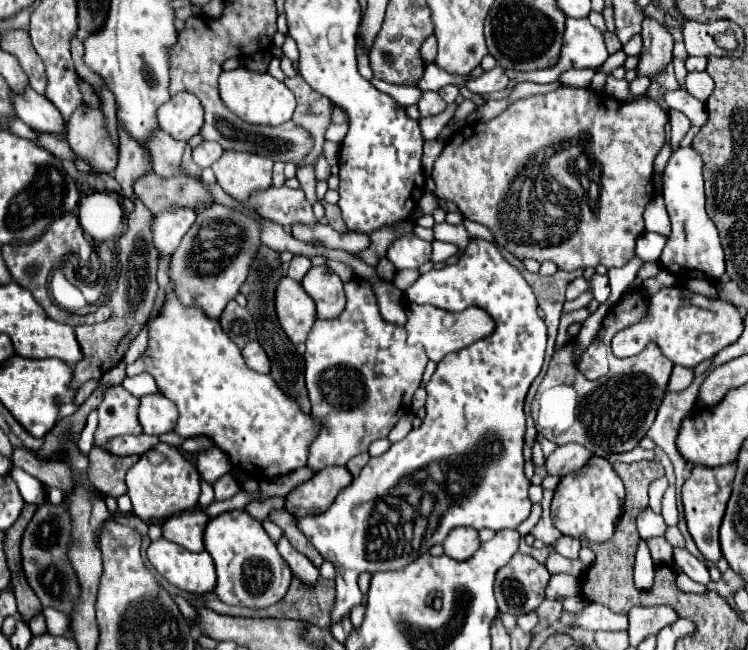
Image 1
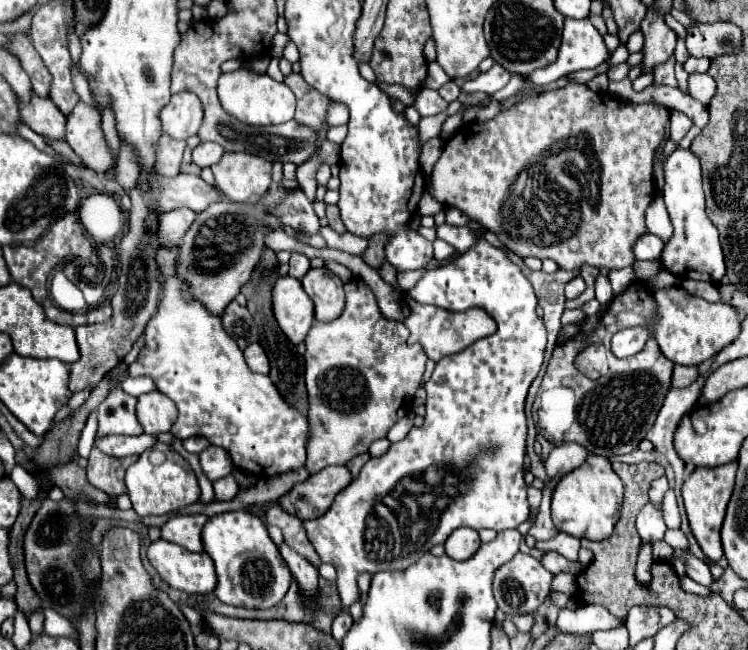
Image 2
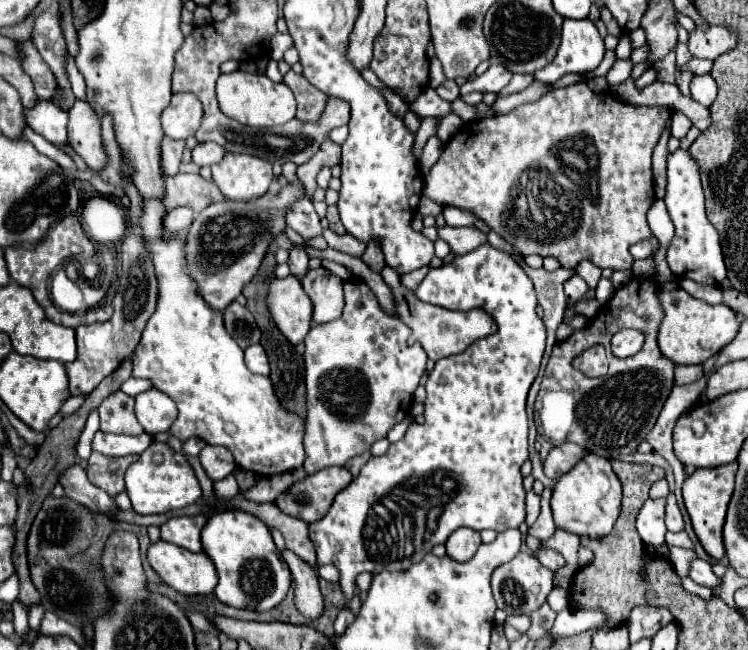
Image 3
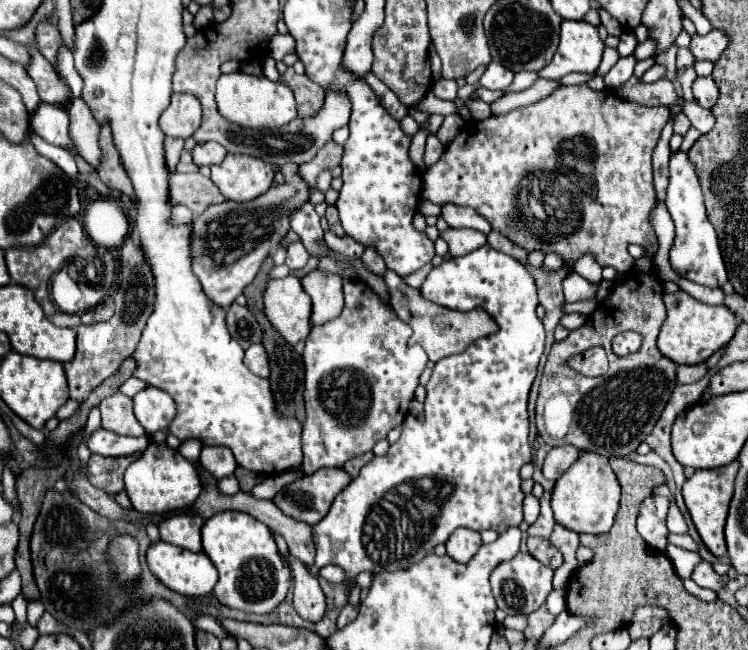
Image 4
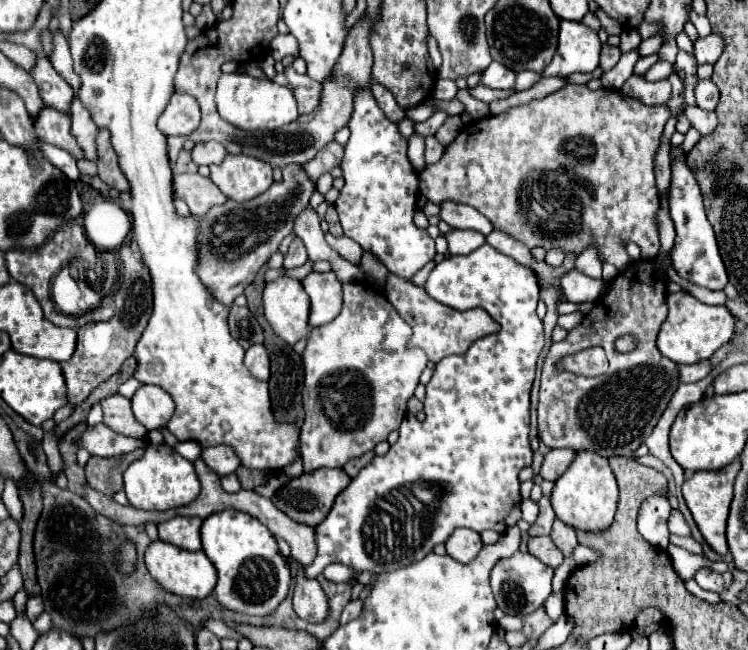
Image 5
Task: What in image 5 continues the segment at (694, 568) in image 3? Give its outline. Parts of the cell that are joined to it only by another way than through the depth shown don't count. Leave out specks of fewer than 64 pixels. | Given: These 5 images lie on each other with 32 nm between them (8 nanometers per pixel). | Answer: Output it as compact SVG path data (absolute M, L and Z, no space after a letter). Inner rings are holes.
M700 568L696 574L694 574L694 580L698 582L700 588L704 590L712 590L712 592L722 592L730 586L732 582L732 574L730 572L724 572L724 574L718 574L710 568Z

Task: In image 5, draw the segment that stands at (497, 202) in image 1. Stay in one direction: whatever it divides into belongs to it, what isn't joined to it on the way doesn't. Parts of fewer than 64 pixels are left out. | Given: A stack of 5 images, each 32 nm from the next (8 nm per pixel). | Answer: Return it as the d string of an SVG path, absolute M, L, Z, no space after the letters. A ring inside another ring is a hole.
M566 84L564 88L560 88L558 92L546 96L542 100L534 100L526 106L510 108L508 112L504 112L500 116L490 116L490 118L478 120L478 122L470 122L468 128L462 130L460 132L462 134L459 134L445 149L444 156L436 164L426 166L420 172L420 194L426 196L434 204L442 204L446 200L452 200L456 204L468 204L468 206L476 208L482 216L486 216L492 222L494 230L506 232L508 236L526 244L528 248L536 248L536 246L542 246L544 250L560 248L564 254L578 256L582 250L594 246L598 250L598 256L602 262L608 262L622 272L632 264L632 258L626 252L628 242L638 244L643 259L654 258L660 250L658 228L656 228L656 212L660 208L660 198L658 198L658 190L656 190L656 182L654 182L654 154L660 146L662 130L664 130L664 124L668 118L670 118L668 106L646 106L634 98L620 94L618 90L604 90L604 88L590 90L588 86Z

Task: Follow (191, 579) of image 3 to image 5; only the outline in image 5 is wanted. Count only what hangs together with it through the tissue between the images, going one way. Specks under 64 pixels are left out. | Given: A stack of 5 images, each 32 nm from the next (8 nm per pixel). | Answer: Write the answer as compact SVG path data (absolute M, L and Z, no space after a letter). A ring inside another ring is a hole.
M156 540L146 550L146 566L162 588L166 588L172 594L184 596L184 598L206 598L216 586L216 568L202 550L188 552L174 544Z

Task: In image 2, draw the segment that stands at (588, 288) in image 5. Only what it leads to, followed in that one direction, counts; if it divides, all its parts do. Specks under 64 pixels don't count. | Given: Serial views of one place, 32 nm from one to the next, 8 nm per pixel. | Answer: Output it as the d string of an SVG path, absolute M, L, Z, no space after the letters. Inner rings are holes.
M576 276L574 280L570 280L570 282L566 284L566 298L568 298L568 300L574 300L574 298L578 298L584 290L586 290L586 282L584 282L580 276Z

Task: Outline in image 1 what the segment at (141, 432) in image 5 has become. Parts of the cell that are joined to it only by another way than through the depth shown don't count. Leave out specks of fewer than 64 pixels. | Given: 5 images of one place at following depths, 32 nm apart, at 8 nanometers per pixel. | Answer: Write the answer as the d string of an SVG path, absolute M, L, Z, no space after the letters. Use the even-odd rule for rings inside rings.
M122 386L108 388L98 406L100 422L94 432L94 446L102 448L108 440L120 434L142 434L138 406L140 398L128 394Z

